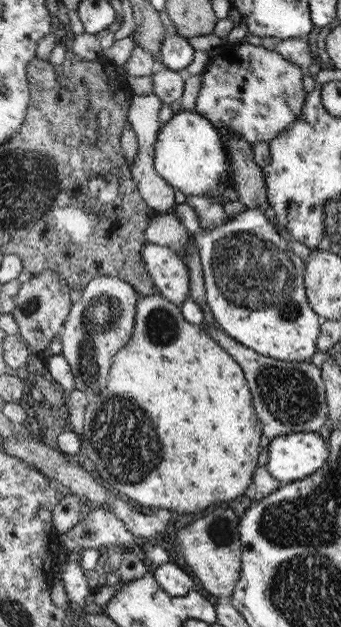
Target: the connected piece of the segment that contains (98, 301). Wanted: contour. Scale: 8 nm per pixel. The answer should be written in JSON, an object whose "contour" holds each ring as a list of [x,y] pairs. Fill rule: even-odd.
{"contour":[[[98,276],[85,287],[82,301],[73,303],[69,321],[66,330],[61,334],[64,342],[64,356],[68,358],[76,375],[77,389],[83,391],[88,396],[94,396],[100,390],[103,390],[108,380],[110,365],[113,364],[113,358],[116,353],[134,334],[134,325],[137,316],[137,304],[141,297],[134,290],[129,282],[118,277]]]}

